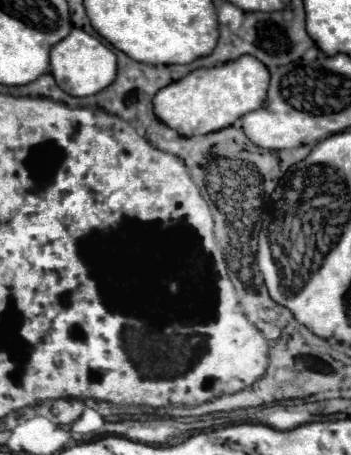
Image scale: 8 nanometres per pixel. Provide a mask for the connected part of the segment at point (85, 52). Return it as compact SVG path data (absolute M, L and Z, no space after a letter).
M72 29L68 37L64 37L50 51L50 73L54 75L58 87L74 97L88 97L102 89L106 89L116 77L116 55L98 39L82 29Z

